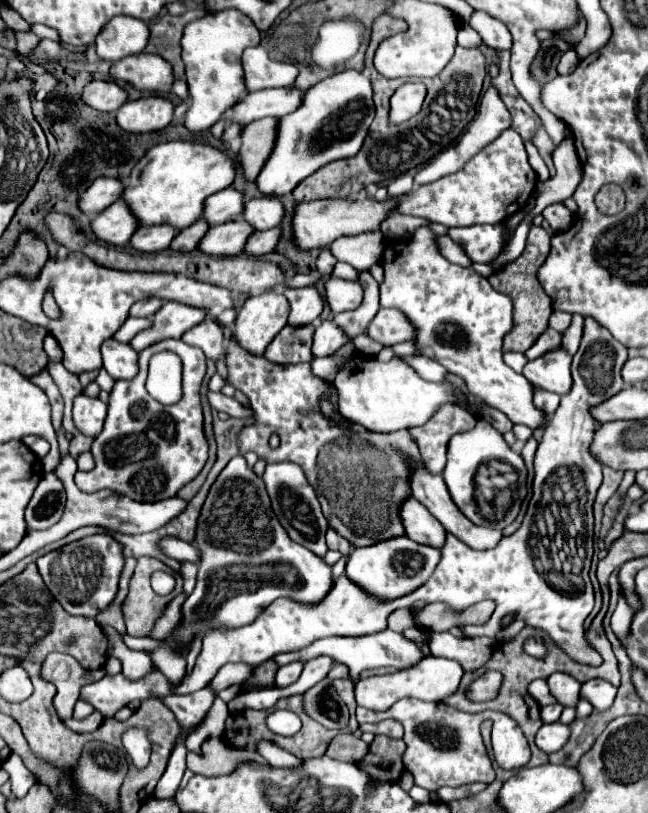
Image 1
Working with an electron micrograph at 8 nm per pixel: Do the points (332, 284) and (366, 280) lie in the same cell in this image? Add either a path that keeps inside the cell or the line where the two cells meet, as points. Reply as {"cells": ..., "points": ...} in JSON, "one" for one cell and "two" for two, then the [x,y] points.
{"cells":"two","points":[[334,314],[354,310],[362,304],[364,298],[364,290],[358,281]]}

